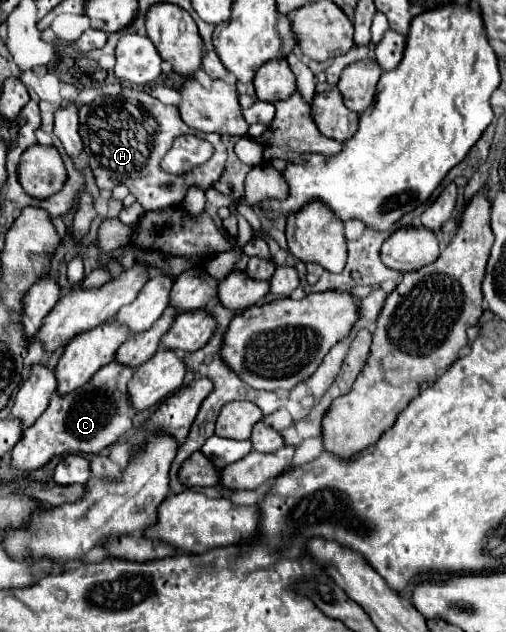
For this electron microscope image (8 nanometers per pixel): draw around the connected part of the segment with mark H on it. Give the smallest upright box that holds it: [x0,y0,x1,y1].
[79,89,227,211]

